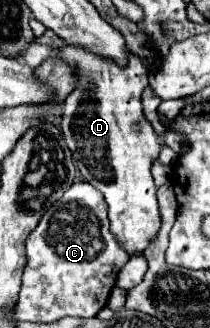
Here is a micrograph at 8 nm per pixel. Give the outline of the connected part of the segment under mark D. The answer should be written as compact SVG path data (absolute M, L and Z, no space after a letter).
M32 42L22 52L22 58L28 66L38 66L52 54L64 58L64 62L72 62L72 66L76 66L82 76L78 78L78 88L64 100L64 140L74 154L82 178L102 192L108 204L110 232L116 236L128 256L144 254L162 224L150 166L164 146L170 146L174 152L182 152L184 140L180 134L172 132L158 136L152 124L146 120L140 94L148 84L148 70L134 54L124 70L120 70L120 66L112 66L112 62L104 62L104 58L84 54L84 50L76 50L76 46L62 46L60 50L52 50Z

